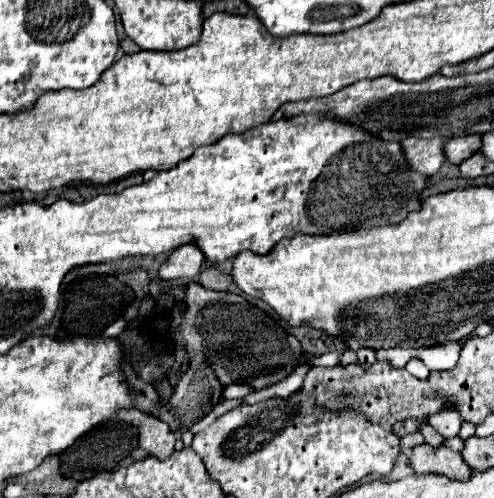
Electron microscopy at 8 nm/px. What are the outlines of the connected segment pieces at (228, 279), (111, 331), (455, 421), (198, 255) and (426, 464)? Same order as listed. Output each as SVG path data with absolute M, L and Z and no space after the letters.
M208 268L208 270L200 272L200 284L204 288L210 288L210 290L226 292L228 286L232 284L232 276L230 274L220 274L216 268Z
M119 318L116 320L116 322L113 322L106 328L106 330L103 330L99 336L102 336L102 338L110 338L110 337L116 337L123 333L127 327L128 327L128 321L124 318Z
M444 408L444 412L436 412L436 416L430 418L430 426L434 426L442 436L452 438L462 426L460 412L456 412L456 408Z
M184 244L168 256L168 260L160 266L158 274L162 280L194 278L202 270L202 262L204 254L194 244Z
M428 444L416 446L410 458L410 464L416 474L426 474L426 472L436 472L444 474L452 480L468 480L472 476L472 468L464 464L464 458L460 452L452 452L450 448L432 448Z

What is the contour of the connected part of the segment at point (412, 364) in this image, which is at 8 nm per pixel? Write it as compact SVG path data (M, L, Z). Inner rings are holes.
M412 358L408 364L406 364L406 370L422 380L426 380L430 376L430 368L420 360L420 358Z

